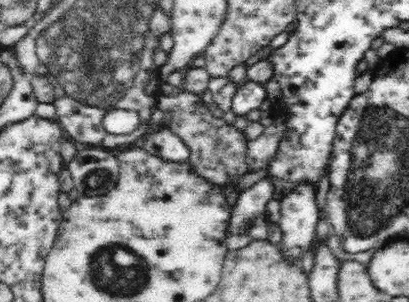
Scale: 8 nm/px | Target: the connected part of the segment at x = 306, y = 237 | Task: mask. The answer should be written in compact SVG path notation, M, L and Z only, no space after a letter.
M297 184L295 190L291 190L280 200L280 211L277 224L281 229L282 239L278 247L284 258L295 262L315 240L320 211L315 203L312 184Z

